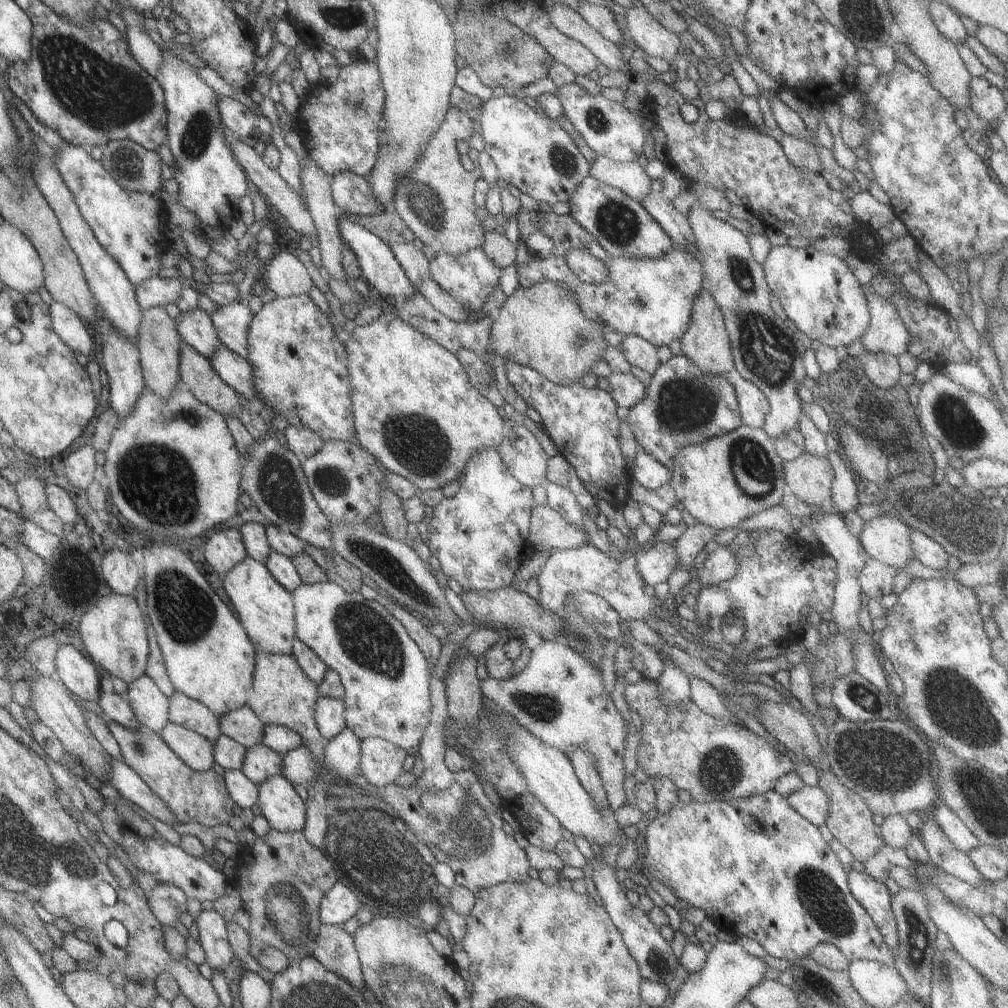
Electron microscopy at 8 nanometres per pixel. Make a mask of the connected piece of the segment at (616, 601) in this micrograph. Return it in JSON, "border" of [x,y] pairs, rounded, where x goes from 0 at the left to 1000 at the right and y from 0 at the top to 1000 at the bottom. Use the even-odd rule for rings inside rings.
{"border":[[[585,540],[572,545],[549,545],[533,570],[535,588],[532,595],[541,606],[554,608],[564,588],[583,586],[601,594],[614,607],[618,618],[627,614],[643,616],[647,611],[650,615],[658,614],[659,607],[665,608],[661,594],[639,588],[638,575],[631,567],[631,557],[630,549],[620,548],[617,555],[608,555]]]}

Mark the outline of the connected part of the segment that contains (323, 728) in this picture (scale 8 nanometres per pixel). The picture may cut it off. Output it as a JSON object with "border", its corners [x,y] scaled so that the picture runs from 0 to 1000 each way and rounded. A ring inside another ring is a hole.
{"border":[[[316,691],[313,695],[312,705],[313,720],[322,735],[330,733],[331,729],[343,721],[342,704],[340,693]]]}

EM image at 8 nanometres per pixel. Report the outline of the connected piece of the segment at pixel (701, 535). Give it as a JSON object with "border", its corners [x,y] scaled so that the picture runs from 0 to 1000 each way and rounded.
{"border":[[[690,518],[683,523],[667,540],[670,542],[674,562],[683,565],[687,563],[689,553],[698,545],[698,542],[708,536],[713,529],[712,525],[701,520]]]}

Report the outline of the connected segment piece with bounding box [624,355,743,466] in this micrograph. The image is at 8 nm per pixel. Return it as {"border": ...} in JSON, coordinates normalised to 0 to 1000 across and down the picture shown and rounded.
{"border":[[[668,352],[662,359],[654,362],[647,370],[638,396],[631,403],[624,405],[619,417],[625,422],[633,443],[637,443],[654,459],[661,462],[667,462],[668,454],[676,444],[714,433],[737,421],[727,382],[727,372],[719,374],[696,369],[679,352]]]}

